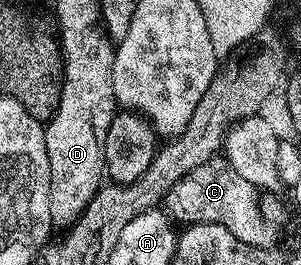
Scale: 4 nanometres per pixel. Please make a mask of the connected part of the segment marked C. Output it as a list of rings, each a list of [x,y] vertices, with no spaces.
[[[219,155],[208,159],[208,163],[200,163],[168,191],[164,202],[165,212],[169,213],[175,222],[183,226],[212,223],[232,231],[240,243],[248,243],[252,247],[271,248],[275,244],[275,226],[264,223],[258,207],[259,190],[254,188],[225,156]]]

